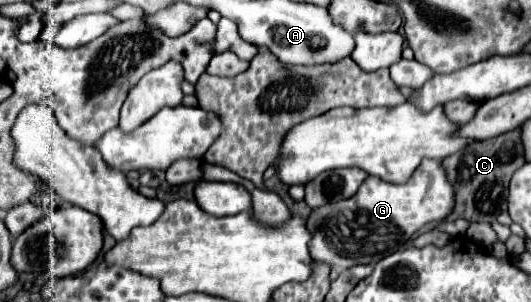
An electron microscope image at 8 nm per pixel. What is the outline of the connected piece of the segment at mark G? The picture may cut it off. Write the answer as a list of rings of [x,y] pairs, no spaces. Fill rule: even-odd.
[[[424,160],[404,184],[390,184],[368,176],[362,188],[348,200],[314,208],[308,216],[312,234],[310,254],[332,268],[346,270],[356,264],[376,264],[388,252],[404,244],[426,224],[438,224],[454,210],[454,186],[446,180],[446,170],[438,160]]]

